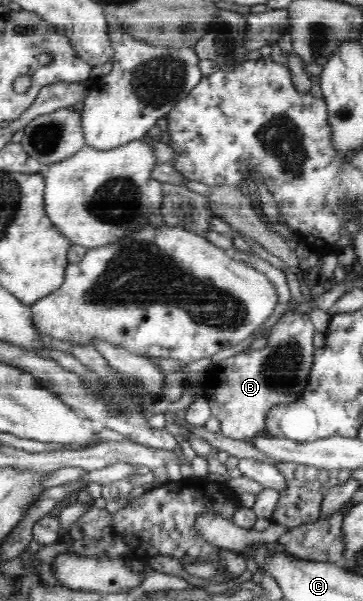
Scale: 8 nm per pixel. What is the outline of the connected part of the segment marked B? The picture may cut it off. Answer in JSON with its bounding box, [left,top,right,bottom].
[202,308,316,441]

